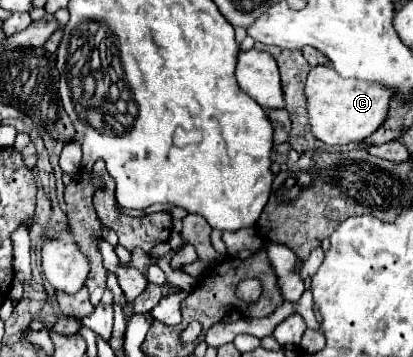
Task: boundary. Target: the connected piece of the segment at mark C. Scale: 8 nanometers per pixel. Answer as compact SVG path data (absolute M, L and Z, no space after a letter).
M315 66L305 84L307 94L307 110L309 110L309 122L311 132L315 138L337 146L337 144L349 144L369 138L377 128L387 120L389 102L393 98L393 90L385 88L381 84L373 82L361 82L361 80L349 80L337 76L331 66Z

